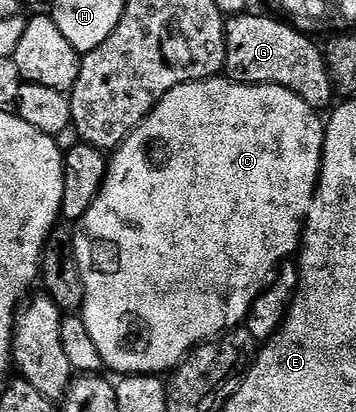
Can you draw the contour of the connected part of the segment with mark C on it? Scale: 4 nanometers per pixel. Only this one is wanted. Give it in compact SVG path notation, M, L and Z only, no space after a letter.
M218 75L209 78L207 81L189 81L185 85L175 87L171 92L165 93L163 99L158 101L156 107L149 112L148 117L141 122L141 126L135 129L122 145L117 146L115 152L108 158L109 170L105 172L105 182L95 199L95 203L91 203L91 207L87 207L87 211L75 222L73 229L73 246L85 288L85 304L80 310L79 316L85 321L87 332L91 335L95 347L99 347L101 364L106 370L114 369L117 375L168 374L178 368L181 362L202 343L212 342L214 339L238 328L244 322L246 315L249 314L255 303L255 299L265 290L265 286L276 274L281 262L290 260L303 244L305 218L309 216L309 210L313 208L313 194L316 193L317 181L321 178L321 156L325 150L325 125L322 118L320 121L317 117L320 117L318 110L311 108L307 103L303 103L303 99L299 99L299 95L287 91L282 85L238 85L237 82Z

